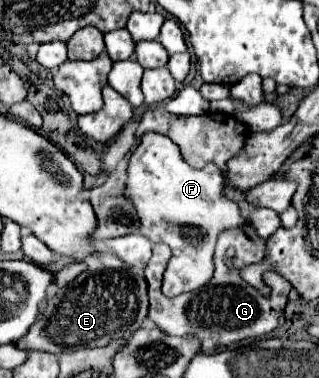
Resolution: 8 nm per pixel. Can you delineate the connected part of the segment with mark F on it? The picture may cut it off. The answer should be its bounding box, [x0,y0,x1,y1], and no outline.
[126,133,244,295]

